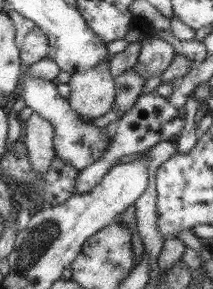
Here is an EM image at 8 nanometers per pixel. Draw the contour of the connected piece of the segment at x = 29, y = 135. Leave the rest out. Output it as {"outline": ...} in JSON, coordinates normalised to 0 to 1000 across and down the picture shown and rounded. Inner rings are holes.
{"outline":[[[155,388],[103,422],[103,450],[113,453],[113,509],[122,509],[136,581],[174,609],[202,609],[221,581],[235,581],[244,547],[258,540],[239,436]]]}

